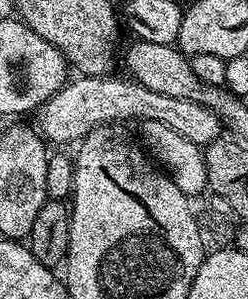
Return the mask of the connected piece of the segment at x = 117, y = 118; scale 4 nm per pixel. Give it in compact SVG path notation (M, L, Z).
M77 76L66 81L65 85L45 101L36 111L36 129L46 143L73 142L80 143L95 128L110 124L126 124L132 118L136 120L159 120L159 124L167 124L183 136L183 140L191 140L191 144L199 147L210 146L216 138L222 137L223 127L220 118L211 108L203 104L195 104L195 100L179 100L175 96L163 96L163 92L151 92L151 88L143 88L138 82L126 77L87 78Z

